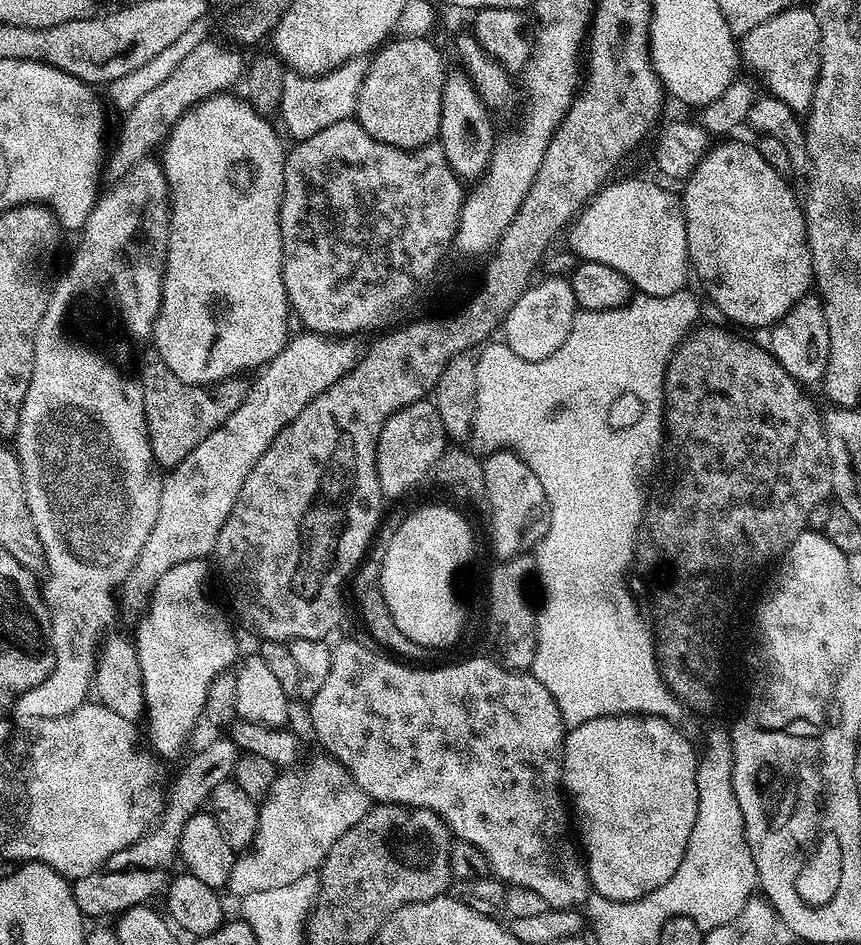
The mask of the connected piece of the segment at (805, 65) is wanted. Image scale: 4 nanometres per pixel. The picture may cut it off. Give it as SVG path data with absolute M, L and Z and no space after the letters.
M811 7L787 8L762 22L762 26L754 26L754 30L739 37L738 56L753 77L764 79L767 95L786 102L797 114L807 113L820 73L820 31Z

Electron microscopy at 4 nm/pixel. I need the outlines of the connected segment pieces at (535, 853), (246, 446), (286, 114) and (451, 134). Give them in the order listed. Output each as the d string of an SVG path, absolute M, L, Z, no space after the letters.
M344 640L332 648L330 674L326 674L322 690L318 690L318 694L314 694L310 702L312 732L316 735L317 742L324 747L321 749L335 758L352 775L354 782L366 793L369 801L377 804L405 804L408 808L425 808L441 816L456 840L465 840L482 850L482 854L488 860L491 875L505 885L526 886L526 890L542 894L549 909L575 909L583 905L584 899L590 894L588 870L577 845L576 848L572 845L572 836L568 833L570 812L566 807L565 793L562 791L566 725L550 690L546 690L546 686L542 686L542 682L538 682L536 676L524 670L504 668L487 655L464 660L461 664L448 664L445 668L411 668L411 663L401 662L391 655L376 652L371 652L366 645L359 644L356 640Z
M307 330L301 333L301 336L293 335L283 350L255 373L256 381L251 381L246 402L242 402L242 406L238 406L238 410L234 410L234 414L230 414L230 418L226 418L226 422L222 422L222 426L218 426L214 434L198 442L198 446L190 450L190 454L186 454L186 458L177 468L171 469L163 477L162 498L158 502L158 518L154 521L154 530L150 530L150 538L146 538L146 544L142 546L130 574L118 592L119 599L126 607L143 609L151 597L154 586L158 586L158 578L162 578L166 570L174 570L178 562L203 560L215 553L216 539L230 510L234 510L234 502L238 502L242 482L246 482L246 477L250 470L254 470L258 458L262 458L266 446L270 446L270 442L278 438L280 431L290 422L294 422L294 418L298 418L298 414L302 414L305 406L322 390L332 386L338 378L356 365L357 341L353 337L320 336Z
M356 57L321 76L306 76L291 70L285 73L279 115L293 139L310 137L334 122L355 115L358 90L368 69L368 61L367 57Z
M463 70L449 71L442 86L442 122L438 143L442 146L450 166L461 181L476 182L484 175L492 157L497 137L492 136L492 116L488 105L476 92L470 77Z

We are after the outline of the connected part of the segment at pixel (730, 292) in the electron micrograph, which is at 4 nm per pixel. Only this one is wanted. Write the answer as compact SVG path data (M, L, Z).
M736 138L717 143L720 144L717 148L709 147L696 169L683 181L688 259L695 279L697 276L704 283L709 298L726 319L744 328L767 329L778 323L803 296L809 295L814 284L804 209L784 181L787 179L758 154L755 143L743 144L732 139Z

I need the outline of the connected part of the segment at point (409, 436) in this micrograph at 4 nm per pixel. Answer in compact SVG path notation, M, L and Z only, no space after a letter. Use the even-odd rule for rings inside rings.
M425 398L419 400L395 412L382 426L382 434L378 438L376 469L378 470L378 482L380 483L381 494L386 498L406 495L423 476L425 479L431 473L434 462L438 462L438 458L444 453L445 447L446 437L444 427L442 426L442 418L431 399Z

